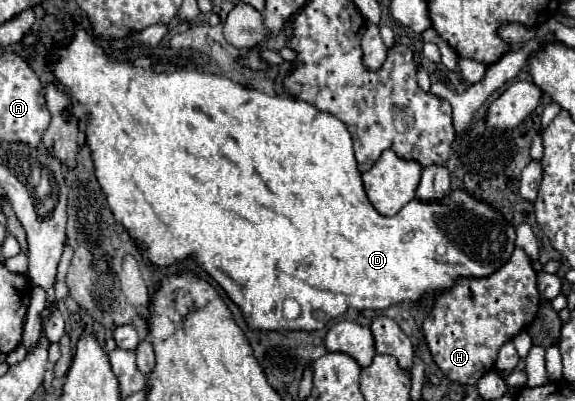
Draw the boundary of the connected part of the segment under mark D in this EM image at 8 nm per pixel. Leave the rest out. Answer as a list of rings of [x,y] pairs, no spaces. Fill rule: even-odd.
[[[73,21],[73,29],[75,31],[73,31],[71,43],[53,45],[51,53],[47,55],[47,67],[55,75],[57,83],[71,97],[71,109],[65,109],[63,117],[65,119],[75,117],[79,121],[79,129],[83,131],[87,145],[91,147],[95,177],[101,185],[103,195],[107,197],[115,223],[119,223],[129,233],[129,237],[133,239],[137,247],[147,245],[145,257],[155,267],[171,267],[175,263],[183,263],[185,259],[193,259],[209,277],[213,277],[223,287],[227,297],[243,311],[243,317],[249,329],[253,331],[287,329],[287,331],[311,333],[311,331],[323,329],[331,319],[343,315],[349,307],[355,307],[359,311],[363,309],[377,311],[377,309],[387,309],[403,301],[419,301],[431,291],[451,287],[457,277],[487,277],[509,261],[515,249],[515,227],[509,225],[499,211],[473,199],[465,191],[459,191],[459,189],[451,191],[451,195],[443,199],[443,203],[449,203],[449,205],[421,203],[413,199],[393,217],[379,215],[363,191],[361,173],[357,169],[357,161],[353,155],[351,135],[347,127],[333,115],[317,111],[313,105],[301,99],[289,99],[279,95],[271,97],[257,89],[235,83],[223,75],[211,75],[197,69],[189,71],[187,65],[193,65],[193,61],[187,61],[187,59],[173,59],[173,63],[181,67],[173,73],[157,71],[155,65],[159,63],[159,59],[151,55],[139,55],[137,59],[115,59],[101,45],[97,45],[95,37],[89,35],[85,27],[81,27],[77,21]],[[285,299],[295,299],[301,305],[299,319],[295,321],[283,319],[281,305]]]

